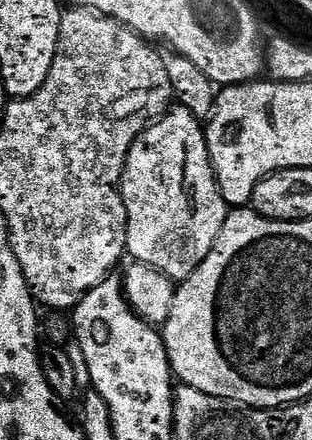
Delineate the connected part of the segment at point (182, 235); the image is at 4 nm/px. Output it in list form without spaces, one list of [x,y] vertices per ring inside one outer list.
[[[170,108],[165,116],[141,132],[127,155],[125,173],[121,177],[121,194],[129,220],[127,253],[130,258],[133,256],[134,262],[155,267],[180,283],[200,267],[203,259],[207,259],[225,222],[227,206],[213,174],[205,129],[190,109]]]

